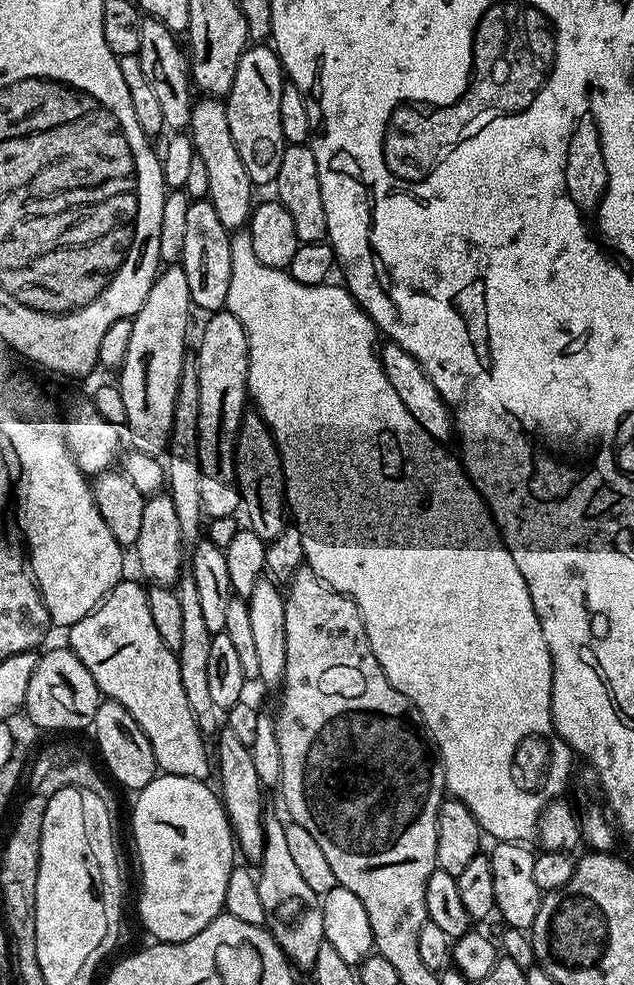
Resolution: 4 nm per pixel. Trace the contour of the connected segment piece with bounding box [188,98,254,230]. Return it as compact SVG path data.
M216 98L197 99L192 105L188 128L195 156L202 158L210 181L206 199L213 204L224 228L243 229L252 215L254 185L250 174L246 174L246 166L242 166L242 158L238 158L238 146L234 146L234 137L230 135L230 122L226 122L224 104Z

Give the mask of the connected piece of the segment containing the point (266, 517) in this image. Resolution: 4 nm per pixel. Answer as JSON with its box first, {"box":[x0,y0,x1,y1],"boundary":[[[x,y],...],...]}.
{"box":[236,410,286,542],"boundary":[[[255,410],[245,411],[236,434],[236,486],[240,490],[242,512],[248,515],[247,523],[254,534],[266,542],[278,538],[286,527],[286,493],[284,490],[284,467],[276,439],[266,422]]]}

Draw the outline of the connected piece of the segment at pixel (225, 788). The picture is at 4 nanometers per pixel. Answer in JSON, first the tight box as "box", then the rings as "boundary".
{"box":[214,726,265,862],"boundary":[[[226,726],[221,727],[218,732],[218,739],[214,744],[214,768],[220,771],[220,788],[218,787],[218,795],[220,803],[224,805],[224,813],[228,815],[228,825],[232,827],[234,843],[241,857],[252,860],[248,862],[258,862],[264,853],[264,817],[265,809],[260,806],[260,792],[262,793],[262,785],[258,778],[257,772],[254,771],[254,758],[252,757],[252,749],[247,744],[239,741],[235,736],[234,730],[230,730]]]}

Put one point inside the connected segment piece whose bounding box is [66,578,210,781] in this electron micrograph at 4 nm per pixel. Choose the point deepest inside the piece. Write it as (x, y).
(130, 663)

